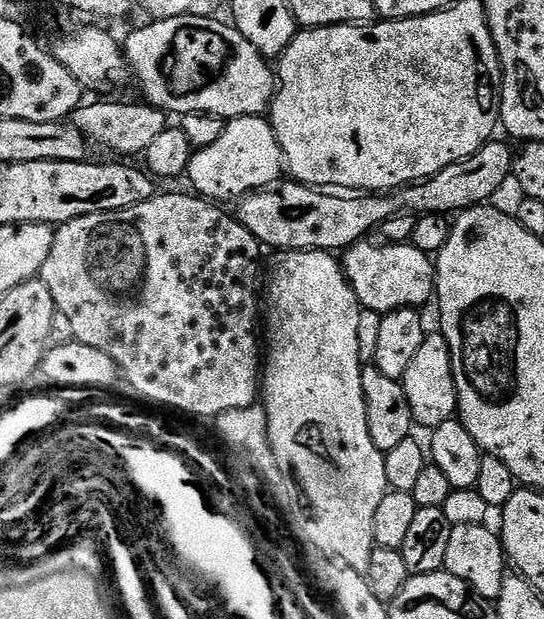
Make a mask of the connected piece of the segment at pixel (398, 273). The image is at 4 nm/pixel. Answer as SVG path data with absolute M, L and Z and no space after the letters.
M364 238L358 244L351 245L342 253L341 263L344 275L362 307L368 312L386 314L402 308L422 309L427 299L435 296L435 266L428 253L414 248L410 242L378 242L370 244L370 239Z

